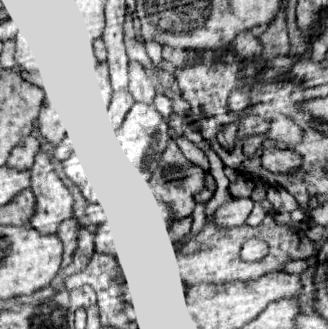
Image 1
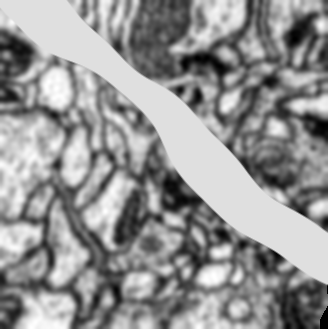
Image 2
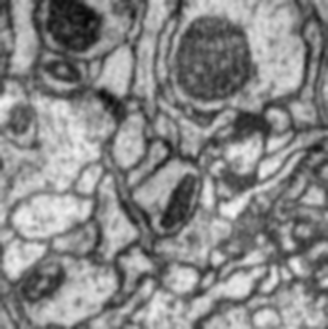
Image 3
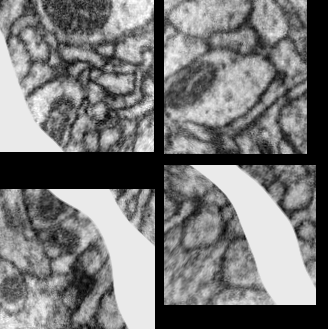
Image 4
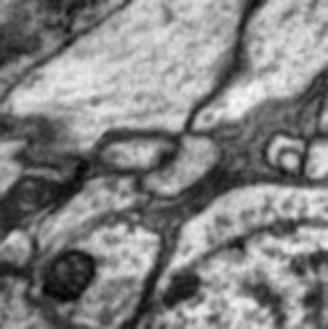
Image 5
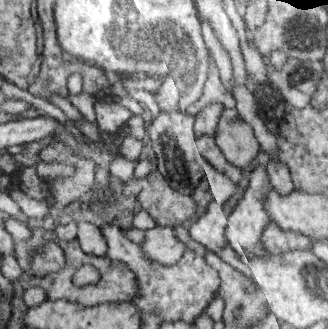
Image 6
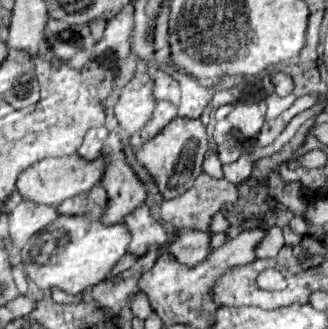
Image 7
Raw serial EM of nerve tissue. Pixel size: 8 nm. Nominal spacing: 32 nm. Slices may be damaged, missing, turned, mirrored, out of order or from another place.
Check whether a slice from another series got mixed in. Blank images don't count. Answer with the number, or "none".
5

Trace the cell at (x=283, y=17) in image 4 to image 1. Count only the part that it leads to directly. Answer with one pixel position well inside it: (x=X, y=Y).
(x=53, y=201)

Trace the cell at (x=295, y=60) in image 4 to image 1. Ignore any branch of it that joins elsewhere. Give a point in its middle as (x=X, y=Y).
(x=68, y=232)

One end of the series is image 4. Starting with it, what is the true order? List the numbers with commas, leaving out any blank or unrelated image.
4, 6, 7, 3, 2, 1

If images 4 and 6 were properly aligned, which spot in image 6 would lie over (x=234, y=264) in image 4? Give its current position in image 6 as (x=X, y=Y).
(x=117, y=280)

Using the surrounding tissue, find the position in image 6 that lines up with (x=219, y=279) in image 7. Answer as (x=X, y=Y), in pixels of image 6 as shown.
(x=139, y=276)

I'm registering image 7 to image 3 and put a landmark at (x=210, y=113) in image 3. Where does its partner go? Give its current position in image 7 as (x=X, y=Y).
(x=213, y=76)

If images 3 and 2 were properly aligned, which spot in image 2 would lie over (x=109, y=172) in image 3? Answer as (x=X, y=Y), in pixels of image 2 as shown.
(x=59, y=190)

